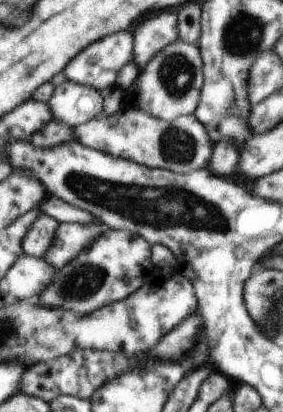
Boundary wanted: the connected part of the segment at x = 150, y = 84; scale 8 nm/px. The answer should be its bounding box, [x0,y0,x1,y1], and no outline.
[125,39,204,122]

